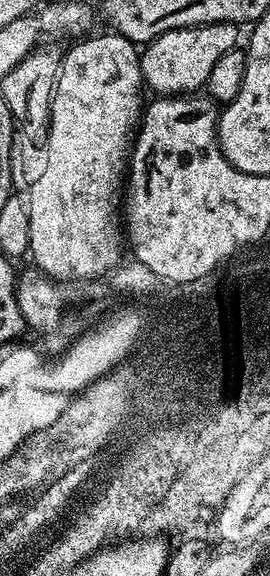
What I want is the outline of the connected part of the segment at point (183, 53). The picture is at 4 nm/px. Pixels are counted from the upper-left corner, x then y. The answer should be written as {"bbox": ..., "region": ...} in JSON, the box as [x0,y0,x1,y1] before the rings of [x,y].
{"bbox":[140,23,236,97],"region":[[[205,23],[202,27],[183,27],[180,31],[168,31],[165,35],[159,35],[143,48],[140,55],[140,78],[143,86],[148,87],[160,97],[188,97],[196,91],[212,75],[212,70],[220,63],[223,55],[228,55],[232,51],[232,46],[236,43],[235,23]]]}

